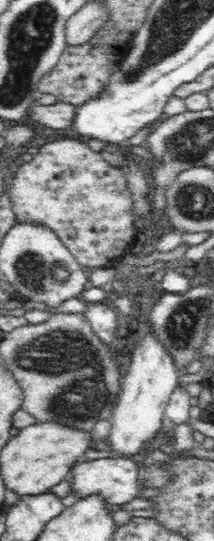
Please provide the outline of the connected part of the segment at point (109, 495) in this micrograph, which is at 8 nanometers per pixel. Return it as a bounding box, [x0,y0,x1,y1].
[62,457,148,507]

